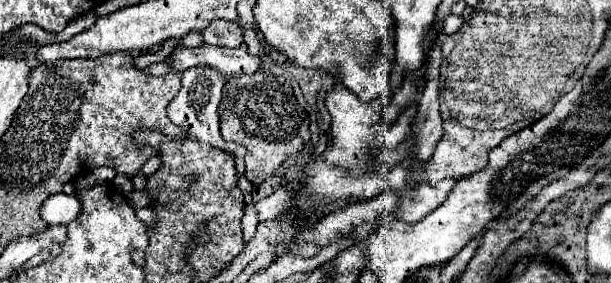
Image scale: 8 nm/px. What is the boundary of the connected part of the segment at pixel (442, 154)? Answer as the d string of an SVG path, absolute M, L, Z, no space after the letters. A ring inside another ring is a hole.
M443 124L443 138L437 142L437 148L433 152L431 162L427 164L427 182L433 186L439 180L451 176L451 178L463 178L473 172L483 170L489 164L489 152L507 138L513 130L499 128L499 130L473 130L473 128L461 128L461 124Z

